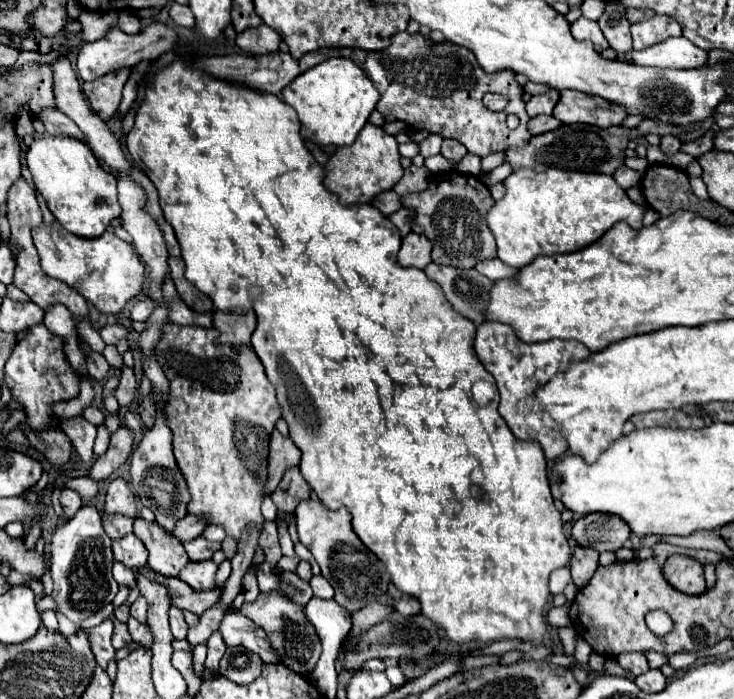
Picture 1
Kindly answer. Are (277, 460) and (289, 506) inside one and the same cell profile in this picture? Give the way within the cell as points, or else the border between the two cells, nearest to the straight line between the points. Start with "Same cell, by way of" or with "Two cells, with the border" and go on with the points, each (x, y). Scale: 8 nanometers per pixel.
Two cells, with the border (270, 497), (276, 491), (276, 488), (280, 485), (280, 482), (282, 481), (284, 474), (289, 469), (292, 469), (294, 466), (299, 466)

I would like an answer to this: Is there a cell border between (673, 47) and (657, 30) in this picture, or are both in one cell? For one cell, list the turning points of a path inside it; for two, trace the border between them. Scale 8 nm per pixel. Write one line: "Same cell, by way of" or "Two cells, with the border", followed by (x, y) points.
Two cells, with the border (633, 51), (645, 50), (650, 46), (655, 46), (660, 42), (664, 42), (664, 40), (667, 40), (668, 38), (683, 35)

